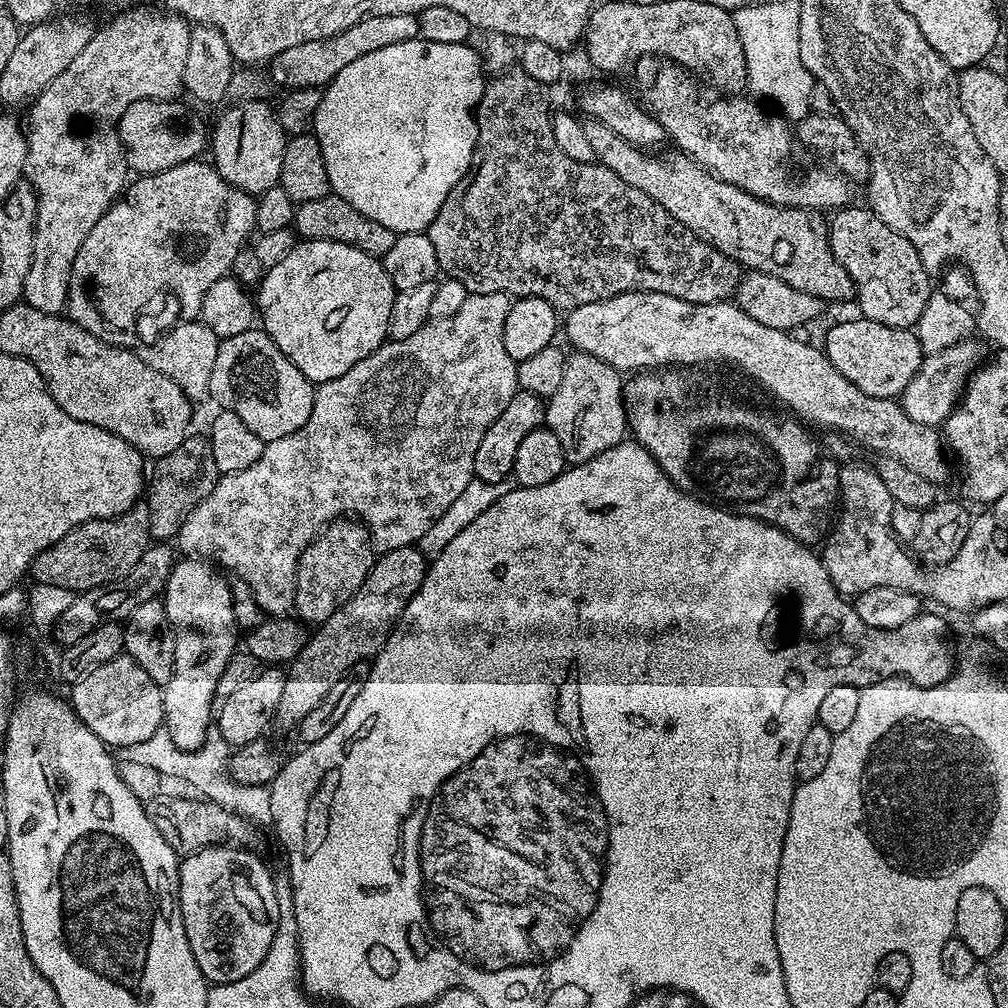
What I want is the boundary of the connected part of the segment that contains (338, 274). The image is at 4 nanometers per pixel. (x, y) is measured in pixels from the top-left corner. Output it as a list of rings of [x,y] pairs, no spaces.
[[[304,240],[296,243],[294,250],[290,250],[290,254],[286,254],[286,258],[282,258],[282,262],[278,262],[278,266],[265,271],[264,278],[258,285],[259,292],[258,316],[259,319],[260,316],[264,319],[263,331],[267,332],[269,338],[276,343],[278,350],[282,350],[282,354],[286,354],[286,358],[290,358],[290,362],[294,362],[294,366],[298,366],[298,370],[302,370],[302,374],[306,374],[306,378],[316,386],[338,378],[338,374],[346,374],[346,370],[350,370],[350,366],[362,362],[362,358],[366,358],[371,352],[378,350],[386,343],[390,326],[390,310],[394,307],[394,298],[397,293],[395,286],[386,274],[383,263],[377,257],[366,254],[354,246],[346,246],[342,242],[333,240]]]

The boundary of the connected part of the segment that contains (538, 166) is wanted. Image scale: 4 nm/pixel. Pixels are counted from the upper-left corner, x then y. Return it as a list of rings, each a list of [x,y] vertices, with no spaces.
[[[512,70],[509,76],[500,76],[504,74],[496,74],[496,76],[487,81],[484,86],[484,93],[476,106],[474,113],[476,118],[476,145],[474,146],[474,154],[472,161],[468,167],[468,172],[458,182],[458,186],[454,186],[454,190],[450,190],[450,194],[446,194],[446,202],[442,202],[442,210],[438,210],[438,214],[434,218],[432,225],[427,228],[428,237],[434,246],[435,252],[438,254],[438,262],[440,263],[440,271],[445,277],[462,282],[462,286],[466,286],[466,290],[470,294],[498,294],[505,292],[510,298],[519,298],[521,296],[533,296],[534,298],[542,298],[546,302],[550,302],[552,307],[557,310],[571,310],[578,306],[586,306],[590,302],[602,302],[606,298],[614,298],[623,292],[657,292],[658,294],[670,294],[674,298],[682,298],[686,302],[694,302],[695,304],[722,304],[731,301],[736,294],[736,287],[740,285],[742,275],[741,265],[736,261],[723,256],[714,246],[710,246],[706,242],[702,242],[690,230],[686,230],[686,226],[682,226],[682,222],[678,222],[678,218],[674,218],[670,214],[670,210],[662,210],[662,206],[658,206],[654,202],[654,198],[650,198],[650,194],[642,194],[642,190],[634,190],[634,186],[630,186],[630,182],[622,182],[622,178],[618,178],[618,174],[614,174],[614,170],[610,170],[606,165],[599,162],[591,164],[583,164],[574,158],[570,158],[566,154],[562,154],[562,150],[558,150],[558,142],[554,142],[554,130],[552,129],[552,112],[548,104],[544,101],[545,89],[538,82],[534,82],[534,78],[530,78],[523,70]]]

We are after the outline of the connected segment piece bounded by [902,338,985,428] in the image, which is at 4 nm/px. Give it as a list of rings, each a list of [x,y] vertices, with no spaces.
[[[969,338],[941,352],[927,353],[923,362],[920,363],[918,374],[910,378],[906,390],[902,393],[902,403],[906,414],[910,414],[914,422],[922,422],[924,426],[936,428],[943,425],[949,414],[959,404],[968,377],[979,369],[985,359],[983,347],[985,348],[985,345],[979,339]]]

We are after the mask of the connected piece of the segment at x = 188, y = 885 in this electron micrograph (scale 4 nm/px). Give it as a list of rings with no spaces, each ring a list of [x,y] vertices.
[[[213,844],[210,848],[200,848],[196,852],[187,853],[180,860],[180,909],[182,910],[182,926],[186,926],[186,942],[190,942],[190,950],[194,950],[194,962],[198,962],[198,970],[202,970],[204,979],[212,984],[238,982],[238,978],[246,978],[246,974],[258,970],[258,966],[270,950],[270,942],[274,942],[274,930],[278,930],[278,898],[274,872],[271,872],[254,853],[248,851],[252,850],[244,846]]]

